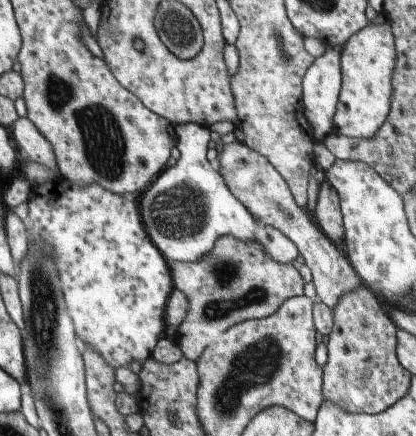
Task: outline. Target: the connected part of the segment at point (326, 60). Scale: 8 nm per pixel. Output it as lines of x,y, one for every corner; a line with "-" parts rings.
326,46
324,53
314,58
313,63
305,70
301,80
302,103
305,109
306,119
313,129
315,140
322,139
334,133
332,115
338,102
340,90
340,65
339,56
342,46

